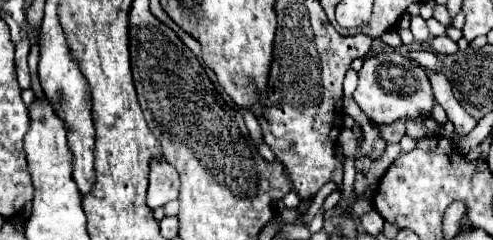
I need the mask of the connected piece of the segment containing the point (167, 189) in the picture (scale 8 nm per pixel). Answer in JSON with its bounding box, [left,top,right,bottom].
[147,160,179,210]

